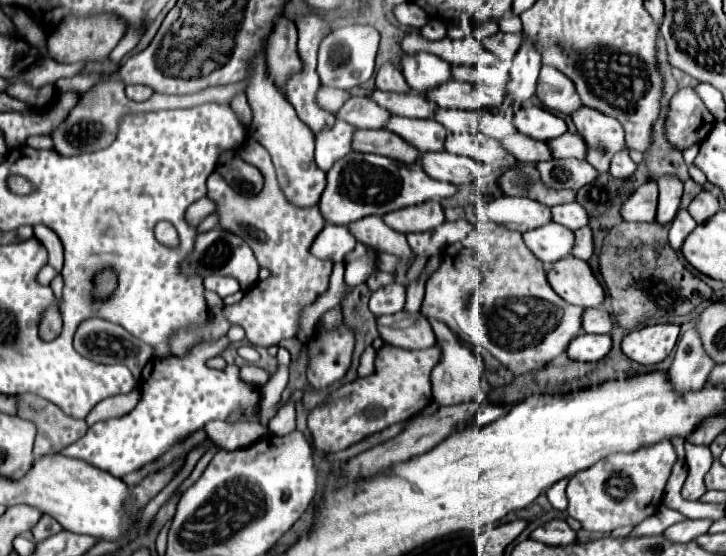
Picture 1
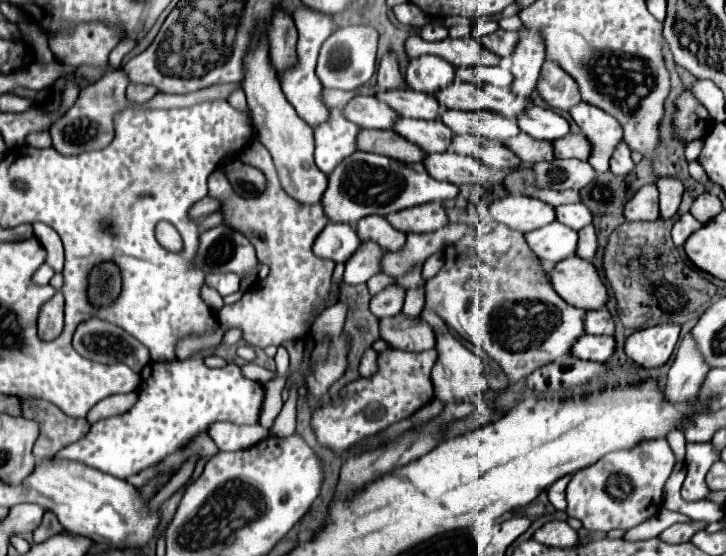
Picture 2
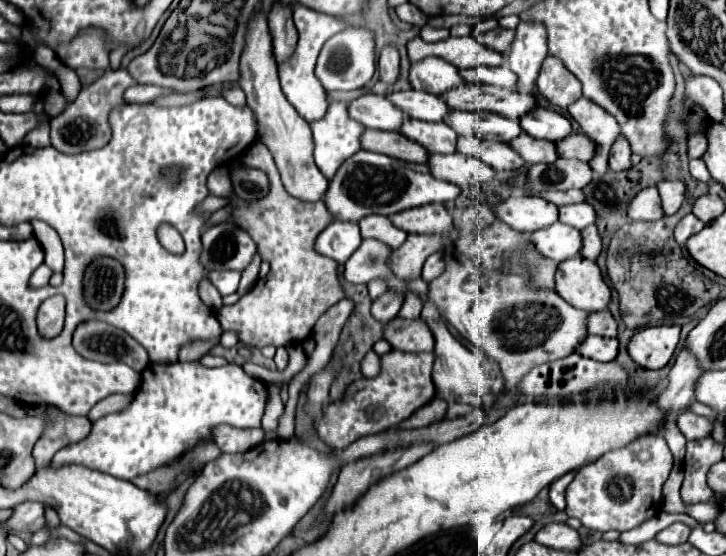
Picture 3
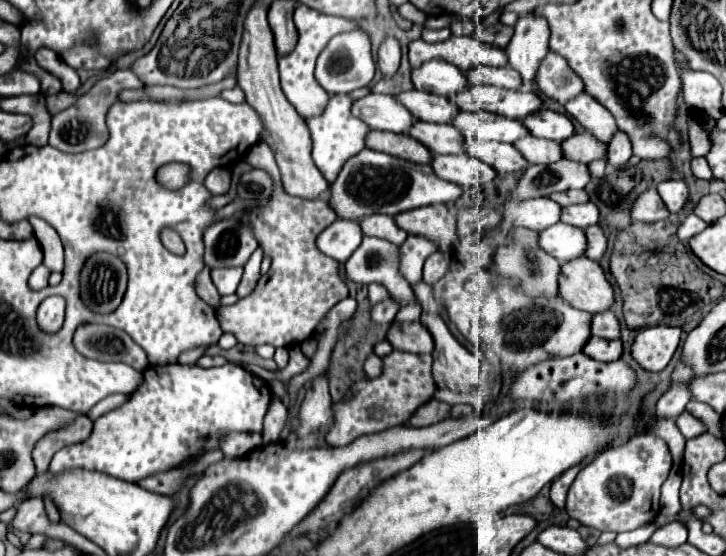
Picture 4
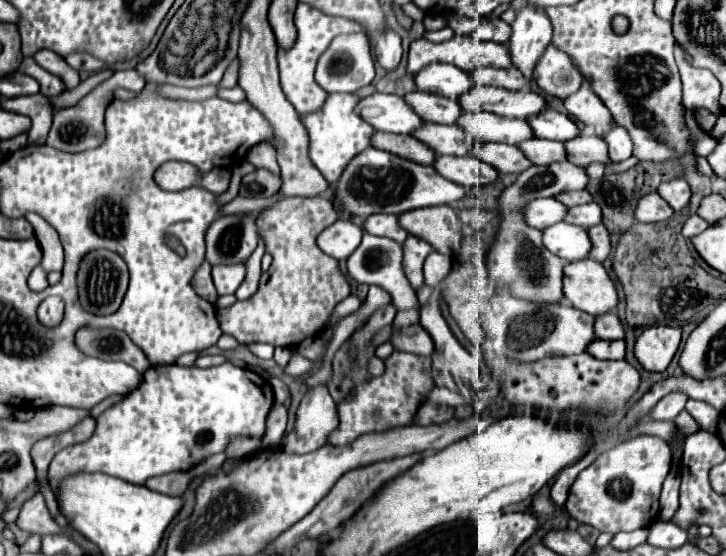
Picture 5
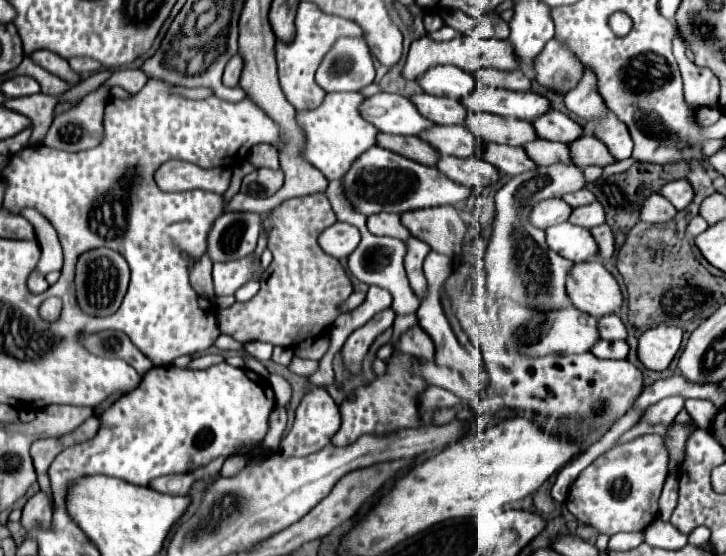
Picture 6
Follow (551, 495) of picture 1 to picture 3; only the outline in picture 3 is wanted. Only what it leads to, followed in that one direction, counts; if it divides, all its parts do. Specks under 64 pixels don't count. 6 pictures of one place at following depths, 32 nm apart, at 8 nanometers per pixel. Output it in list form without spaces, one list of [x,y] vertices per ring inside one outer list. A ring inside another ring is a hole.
[[[570,472],[568,476],[562,476],[560,480],[556,480],[552,486],[550,486],[550,502],[558,508],[558,510],[564,510],[566,508],[566,488],[568,488],[568,484],[572,482],[572,476],[574,476],[576,472]]]

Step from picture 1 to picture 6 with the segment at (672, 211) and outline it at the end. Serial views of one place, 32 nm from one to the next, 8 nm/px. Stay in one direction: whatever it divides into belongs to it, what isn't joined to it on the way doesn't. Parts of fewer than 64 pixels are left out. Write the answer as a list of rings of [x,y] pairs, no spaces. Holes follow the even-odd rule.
[[[672,180],[660,188],[660,194],[670,200],[676,210],[684,210],[694,198],[694,190],[688,180]]]

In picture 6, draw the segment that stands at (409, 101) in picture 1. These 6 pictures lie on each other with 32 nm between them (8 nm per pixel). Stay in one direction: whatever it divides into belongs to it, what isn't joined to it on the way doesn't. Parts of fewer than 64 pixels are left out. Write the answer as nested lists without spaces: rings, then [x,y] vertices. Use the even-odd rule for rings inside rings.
[[[414,94],[408,96],[408,100],[420,110],[420,114],[434,124],[462,124],[464,118],[468,116],[468,110],[460,100],[452,98],[440,98],[432,94]]]

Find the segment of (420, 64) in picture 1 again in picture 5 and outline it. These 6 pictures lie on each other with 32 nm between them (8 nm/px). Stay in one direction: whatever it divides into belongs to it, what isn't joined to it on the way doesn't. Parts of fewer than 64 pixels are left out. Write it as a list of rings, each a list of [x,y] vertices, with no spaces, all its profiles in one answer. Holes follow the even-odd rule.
[[[444,62],[428,64],[414,74],[414,82],[418,90],[446,98],[458,98],[472,88],[472,78],[468,72]]]

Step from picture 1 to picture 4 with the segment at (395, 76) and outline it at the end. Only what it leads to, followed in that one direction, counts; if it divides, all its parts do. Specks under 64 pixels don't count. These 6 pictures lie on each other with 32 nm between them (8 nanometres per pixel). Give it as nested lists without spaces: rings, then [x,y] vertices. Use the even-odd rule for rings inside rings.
[[[386,38],[378,50],[378,66],[384,78],[392,78],[400,66],[400,46],[396,38]]]

